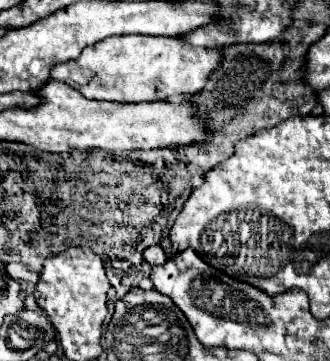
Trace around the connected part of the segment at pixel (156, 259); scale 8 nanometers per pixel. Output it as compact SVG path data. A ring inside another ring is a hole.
M150 246L144 250L144 260L150 264L150 266L160 266L166 262L166 254L162 250L162 246Z

